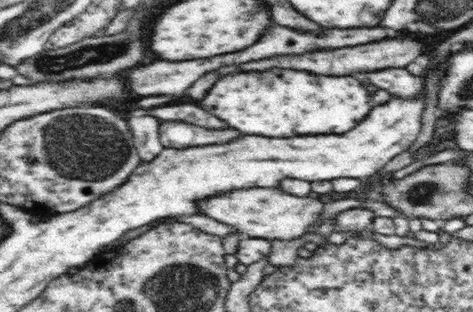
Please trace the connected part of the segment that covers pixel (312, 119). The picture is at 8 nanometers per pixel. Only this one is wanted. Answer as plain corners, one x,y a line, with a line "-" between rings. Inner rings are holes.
300,70
240,72
220,78
200,102
204,110
244,134
290,138
298,134
344,134
372,110
368,90
352,76
318,76

